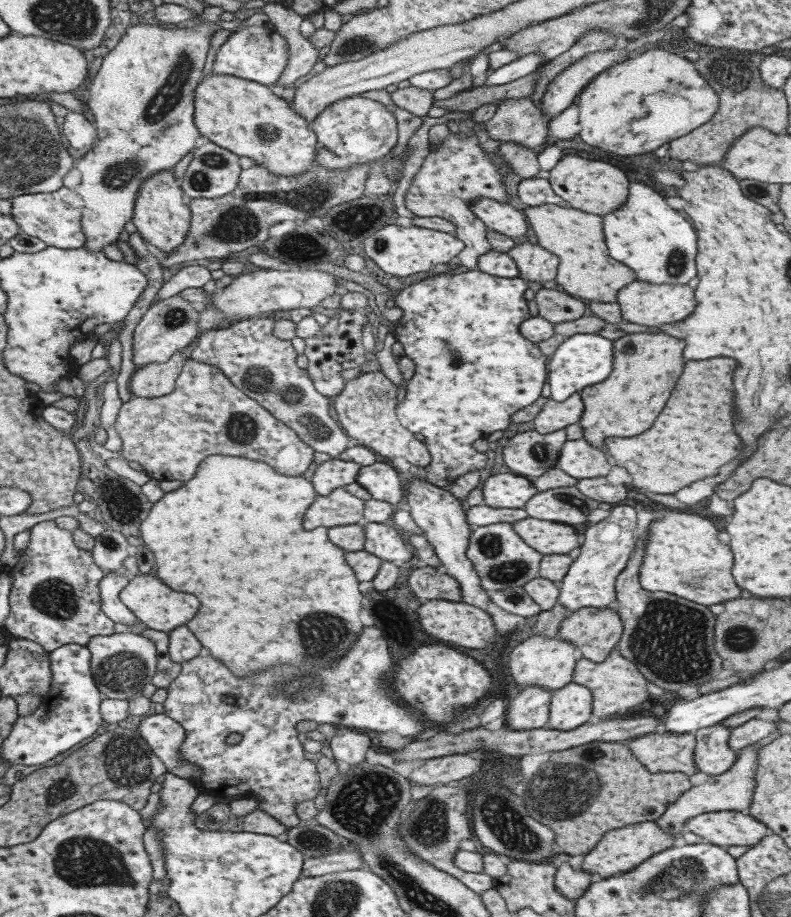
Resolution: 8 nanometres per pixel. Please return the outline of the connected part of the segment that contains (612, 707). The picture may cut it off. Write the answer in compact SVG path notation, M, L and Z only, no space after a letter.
M616 650L599 663L578 659L570 682L583 686L591 694L591 714L593 716L625 716L627 710L644 703L649 694L646 691L646 678Z

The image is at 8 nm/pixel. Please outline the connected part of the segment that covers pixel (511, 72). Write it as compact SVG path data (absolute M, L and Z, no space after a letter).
M533 51L527 55L520 56L508 64L499 66L497 69L488 71L482 85L489 87L513 82L513 80L533 72L533 70L542 66L546 61L541 53Z

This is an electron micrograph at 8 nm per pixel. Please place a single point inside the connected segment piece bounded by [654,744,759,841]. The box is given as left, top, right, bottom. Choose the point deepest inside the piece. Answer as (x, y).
(731, 790)

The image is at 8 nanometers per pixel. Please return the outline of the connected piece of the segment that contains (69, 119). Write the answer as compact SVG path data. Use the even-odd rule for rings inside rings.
M68 111L61 130L69 146L75 150L86 152L96 140L95 126L79 112Z

